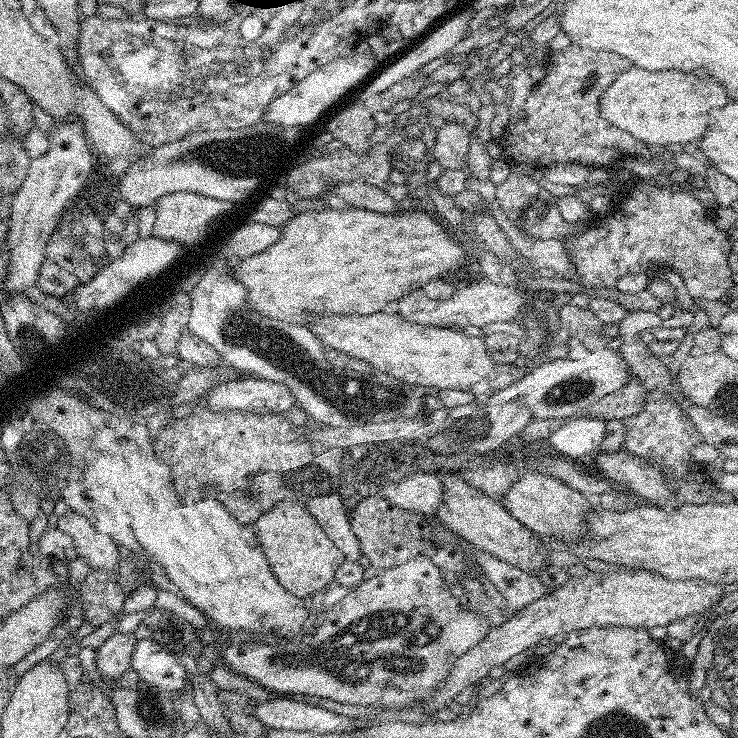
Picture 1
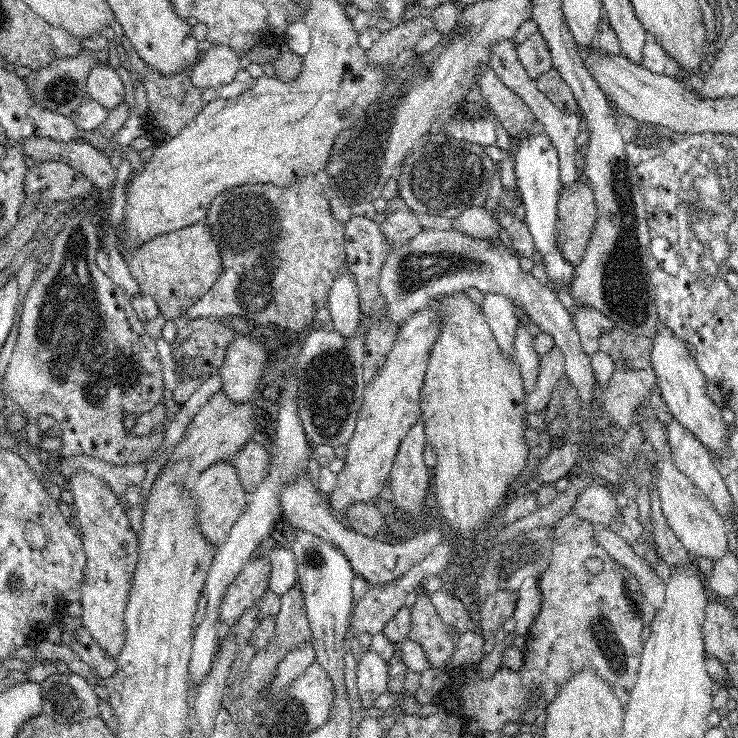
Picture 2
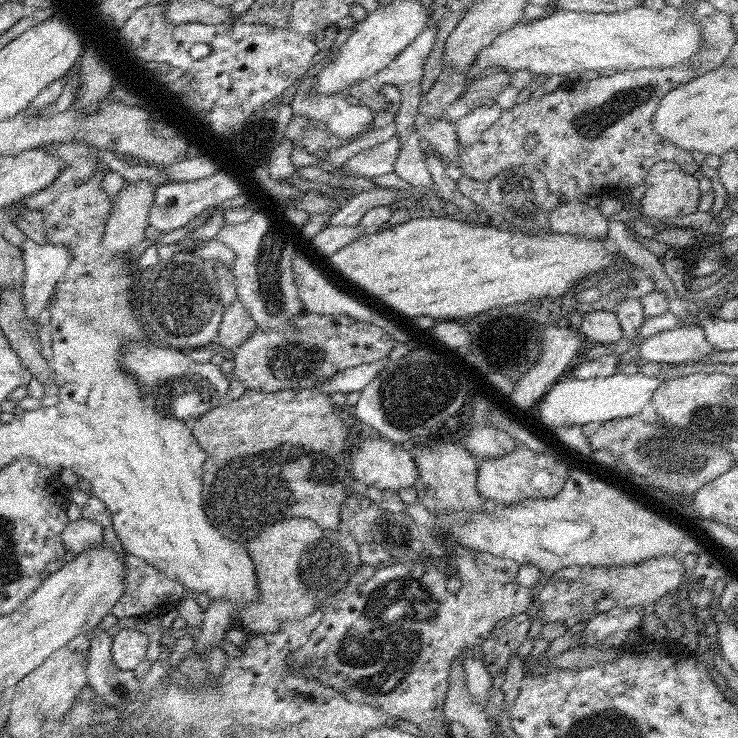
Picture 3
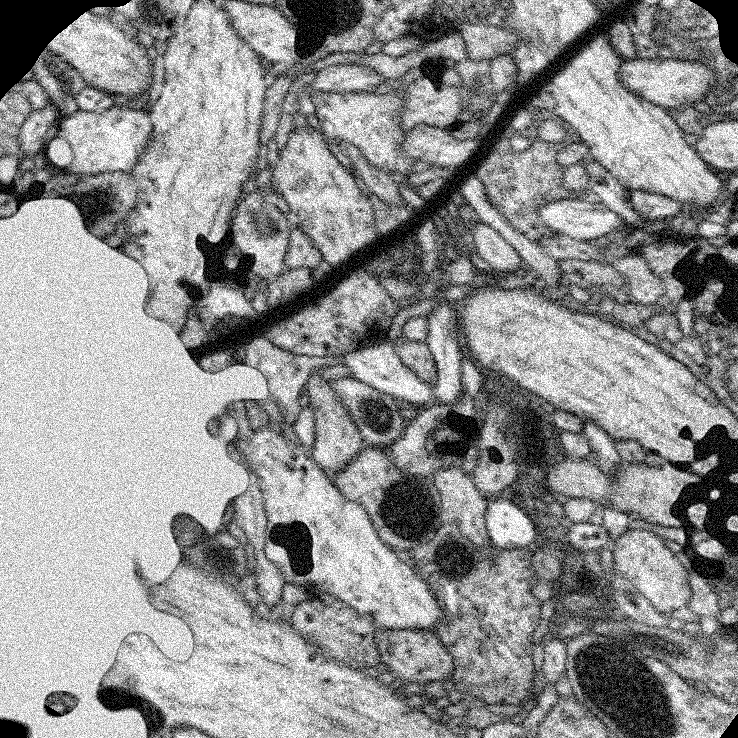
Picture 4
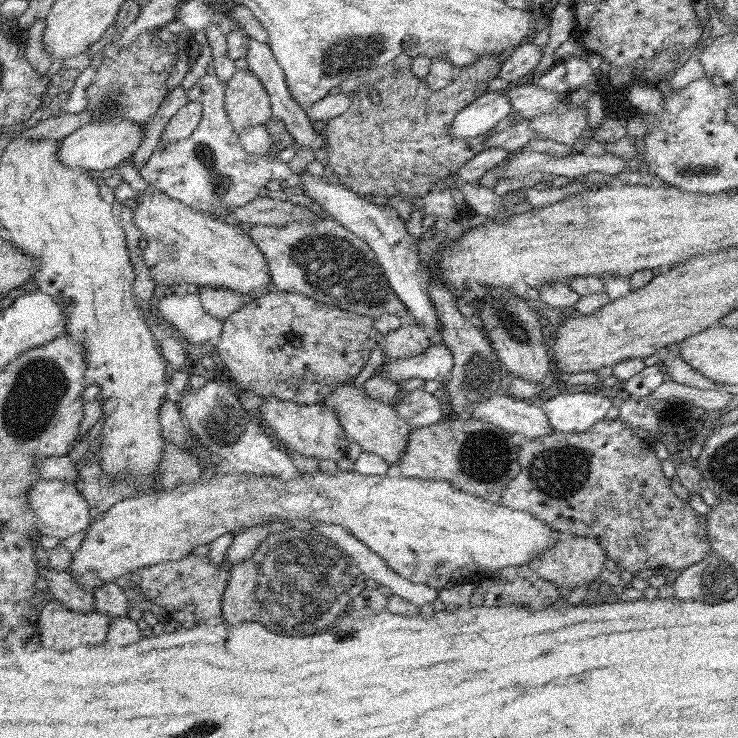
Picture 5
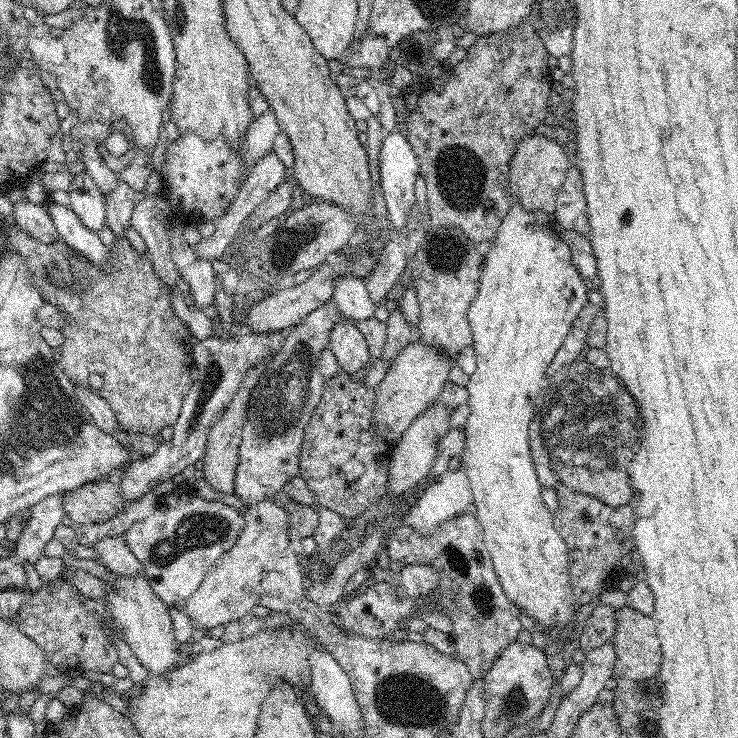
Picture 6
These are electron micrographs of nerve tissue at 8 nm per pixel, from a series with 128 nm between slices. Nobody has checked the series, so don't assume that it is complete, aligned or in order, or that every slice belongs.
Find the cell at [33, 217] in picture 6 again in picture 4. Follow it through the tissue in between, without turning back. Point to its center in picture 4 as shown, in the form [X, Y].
[650, 207]

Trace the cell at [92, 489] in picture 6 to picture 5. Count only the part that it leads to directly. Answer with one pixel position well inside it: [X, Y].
[247, 102]

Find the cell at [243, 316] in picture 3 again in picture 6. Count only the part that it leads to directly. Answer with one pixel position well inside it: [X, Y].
[302, 520]

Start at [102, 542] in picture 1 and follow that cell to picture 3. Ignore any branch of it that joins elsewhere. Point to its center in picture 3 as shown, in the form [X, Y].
[81, 535]

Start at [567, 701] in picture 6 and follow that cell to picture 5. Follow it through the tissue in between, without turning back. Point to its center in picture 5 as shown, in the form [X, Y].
[65, 589]

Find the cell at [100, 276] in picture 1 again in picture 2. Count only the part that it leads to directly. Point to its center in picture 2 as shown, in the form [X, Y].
[536, 168]

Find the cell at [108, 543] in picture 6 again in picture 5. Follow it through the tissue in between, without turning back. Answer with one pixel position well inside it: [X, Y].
[184, 123]

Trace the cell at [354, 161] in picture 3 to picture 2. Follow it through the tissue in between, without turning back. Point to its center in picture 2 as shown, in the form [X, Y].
[434, 264]

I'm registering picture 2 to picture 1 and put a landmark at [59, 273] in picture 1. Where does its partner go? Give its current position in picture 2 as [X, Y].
[536, 67]

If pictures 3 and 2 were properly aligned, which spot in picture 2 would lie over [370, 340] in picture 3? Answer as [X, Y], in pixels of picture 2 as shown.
[381, 354]

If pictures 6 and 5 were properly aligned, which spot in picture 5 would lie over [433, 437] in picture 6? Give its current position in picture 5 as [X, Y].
[297, 429]

